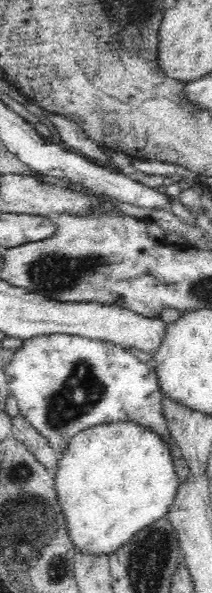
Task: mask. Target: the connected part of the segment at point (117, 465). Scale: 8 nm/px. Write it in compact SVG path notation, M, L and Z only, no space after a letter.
M113 418L113 419L112 419L112 420L109 420L109 421L104 421L104 422L97 422L97 423L96 423L96 424L95 424L95 425L92 425L92 426L89 426L89 427L87 427L87 429L82 429L82 430L81 430L81 431L78 431L78 432L77 432L77 433L76 433L76 434L75 434L75 435L74 435L74 436L73 436L73 437L72 437L72 438L71 438L71 439L70 439L70 440L69 440L69 443L68 443L68 444L67 444L67 445L66 445L66 448L65 448L65 449L64 449L64 451L63 451L63 453L62 453L62 454L61 454L61 455L60 455L60 456L59 456L59 461L58 461L58 465L57 465L57 468L56 468L56 469L55 469L55 470L54 470L54 474L55 474L55 475L56 475L56 479L55 479L55 484L57 484L57 492L59 492L59 499L60 499L60 501L61 501L61 503L63 503L63 506L64 506L64 509L65 509L65 512L66 512L66 513L67 513L67 514L68 514L68 519L69 519L69 524L70 524L70 527L72 527L72 541L73 541L73 542L74 542L74 544L75 544L75 545L80 545L80 547L84 547L84 549L86 549L86 551L87 551L87 552L96 552L96 551L103 551L103 552L105 552L105 553L107 553L107 555L108 555L108 553L109 553L109 552L110 552L110 551L113 551L113 549L117 549L117 547L119 547L119 545L121 545L121 543L125 543L125 541L127 541L127 539L129 539L129 537L133 537L133 533L135 533L135 531L139 531L139 529L143 529L143 527L147 527L147 524L149 524L149 523L153 523L153 521L157 521L157 519L161 519L161 517L165 517L165 516L168 516L168 512L169 512L169 511L170 511L170 510L171 510L171 506L172 506L172 504L173 504L173 503L174 503L174 502L175 502L175 497L176 497L176 495L177 495L177 491L179 491L179 488L178 488L178 487L179 487L179 486L180 486L180 484L181 484L181 483L180 483L180 481L179 481L179 478L178 478L178 477L177 477L177 472L176 472L176 471L175 471L175 456L173 456L173 446L171 446L171 443L172 443L172 442L173 442L173 441L172 441L172 438L171 438L171 437L170 437L170 433L169 433L169 438L165 438L165 436L163 436L163 432L159 432L159 430L157 430L157 428L153 428L153 426L149 426L149 424L143 424L143 422L141 422L141 420L129 420L129 418L123 418L123 419L119 419L119 418L117 418L117 419L115 419L115 418Z

